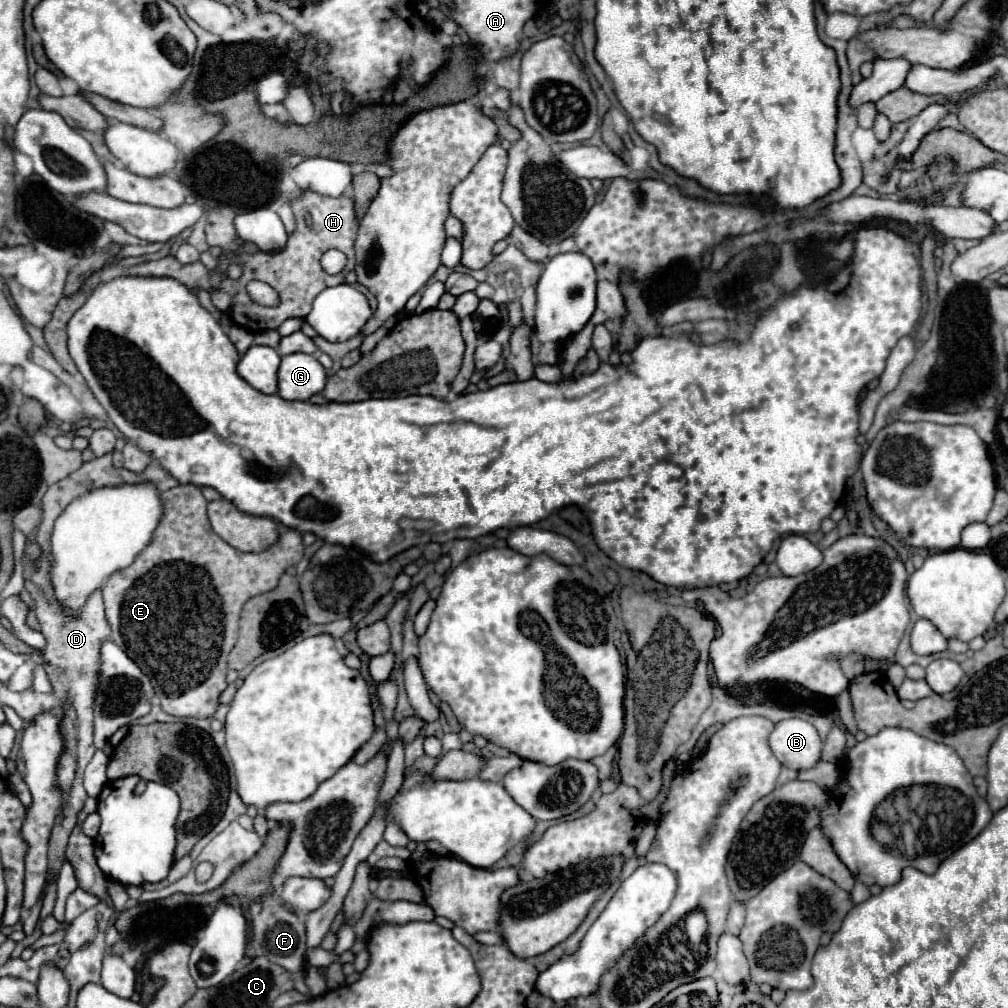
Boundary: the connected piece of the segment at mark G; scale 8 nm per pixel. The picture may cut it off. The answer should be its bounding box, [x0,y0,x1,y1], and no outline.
[279,354,325,400]

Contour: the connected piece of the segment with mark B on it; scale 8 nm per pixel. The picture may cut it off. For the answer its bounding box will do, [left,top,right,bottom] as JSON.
[769,718,823,770]

